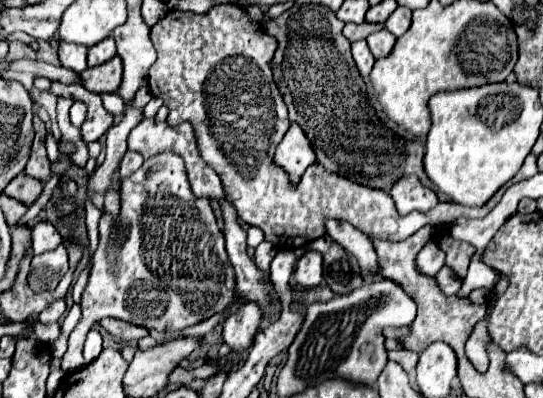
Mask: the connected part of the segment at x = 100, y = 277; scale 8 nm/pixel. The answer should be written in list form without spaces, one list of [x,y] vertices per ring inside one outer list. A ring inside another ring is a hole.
[[[174,152],[146,160],[140,170],[124,178],[120,184],[120,214],[110,216],[104,212],[98,228],[100,242],[90,258],[90,278],[80,302],[82,318],[68,338],[68,350],[62,356],[62,372],[68,374],[87,366],[83,356],[84,340],[100,318],[110,316],[144,328],[176,332],[208,320],[234,300],[234,270],[224,250],[224,236],[218,228],[216,214],[210,200],[194,198],[184,162]]]

